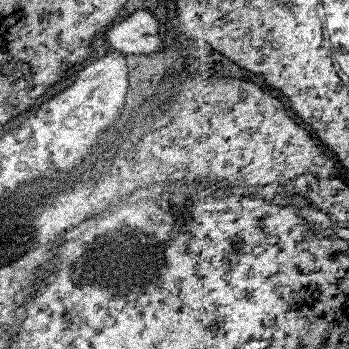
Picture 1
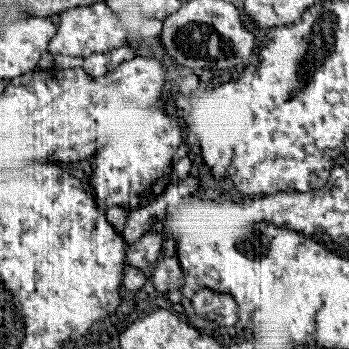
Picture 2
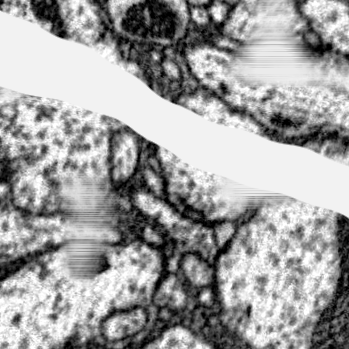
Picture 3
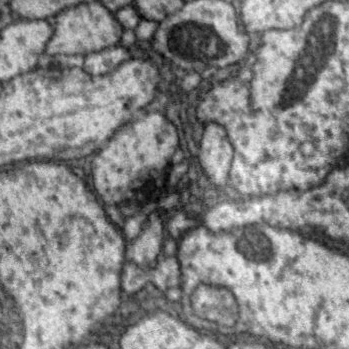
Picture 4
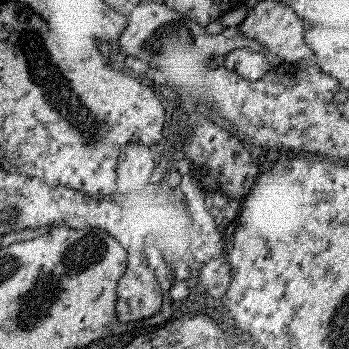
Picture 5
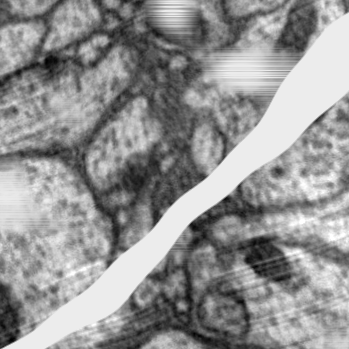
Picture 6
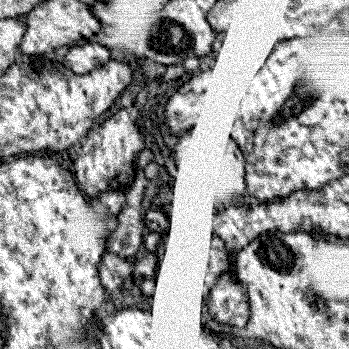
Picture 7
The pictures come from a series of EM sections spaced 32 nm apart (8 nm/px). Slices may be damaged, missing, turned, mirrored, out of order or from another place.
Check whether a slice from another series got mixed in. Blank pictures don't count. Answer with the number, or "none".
1

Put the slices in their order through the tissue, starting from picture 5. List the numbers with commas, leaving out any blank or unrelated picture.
5, 7, 6, 4, 2, 3

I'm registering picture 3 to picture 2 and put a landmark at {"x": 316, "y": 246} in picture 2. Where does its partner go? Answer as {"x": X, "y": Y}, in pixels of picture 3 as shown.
{"x": 22, "y": 266}

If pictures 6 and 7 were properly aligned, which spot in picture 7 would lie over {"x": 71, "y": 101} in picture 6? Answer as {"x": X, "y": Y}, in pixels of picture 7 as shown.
{"x": 63, "y": 105}

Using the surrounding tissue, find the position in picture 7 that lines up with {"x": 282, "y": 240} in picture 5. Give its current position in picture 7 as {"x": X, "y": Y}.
{"x": 48, "y": 236}

